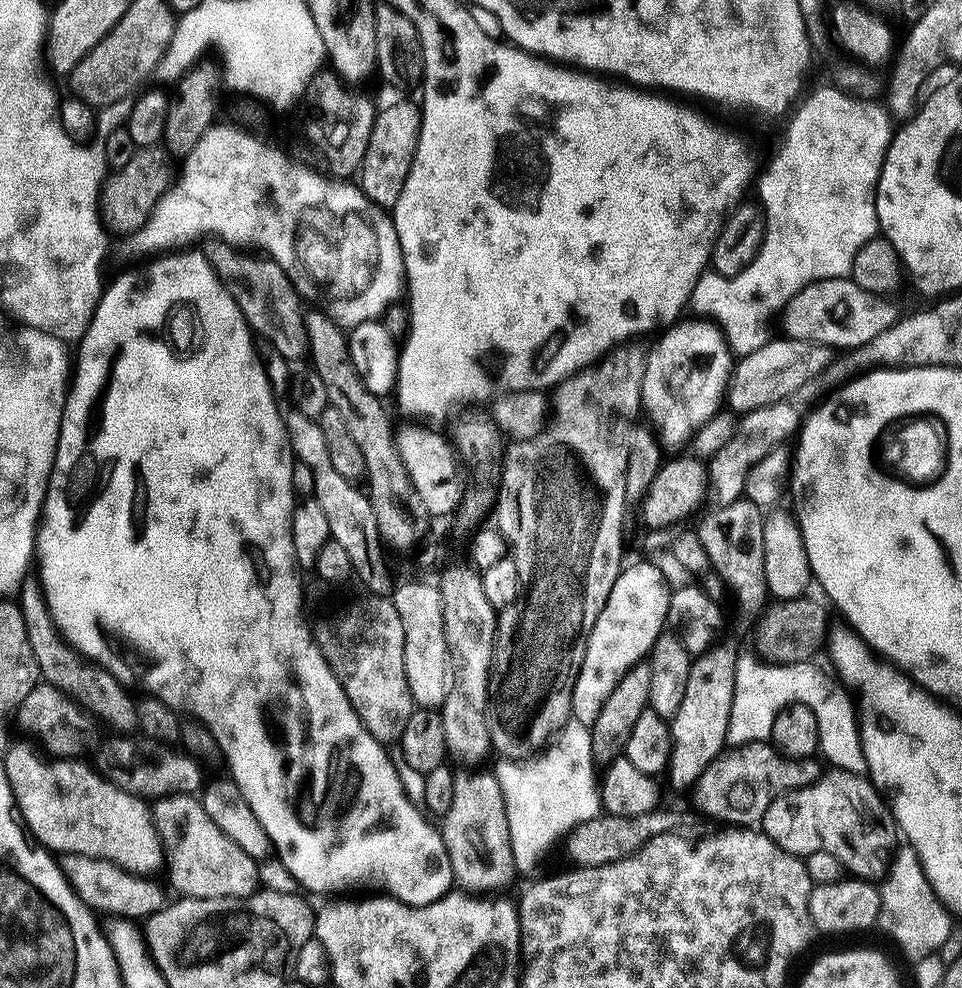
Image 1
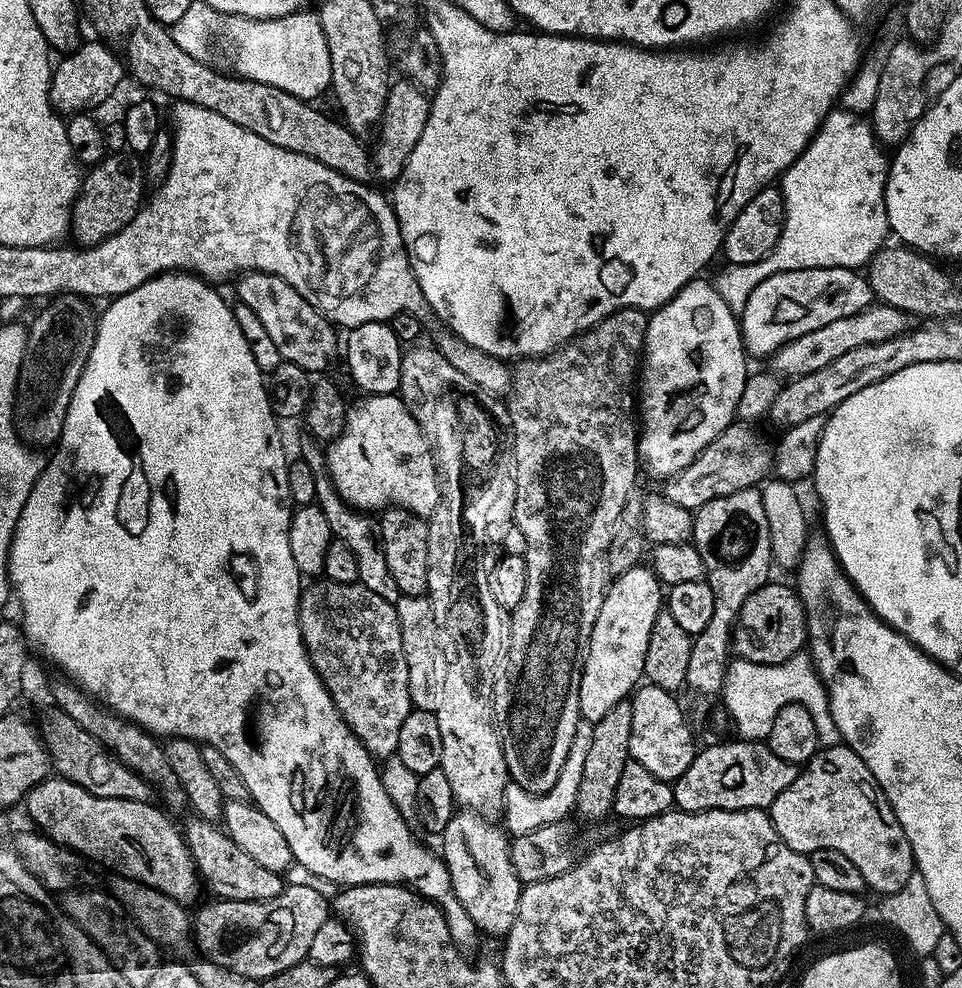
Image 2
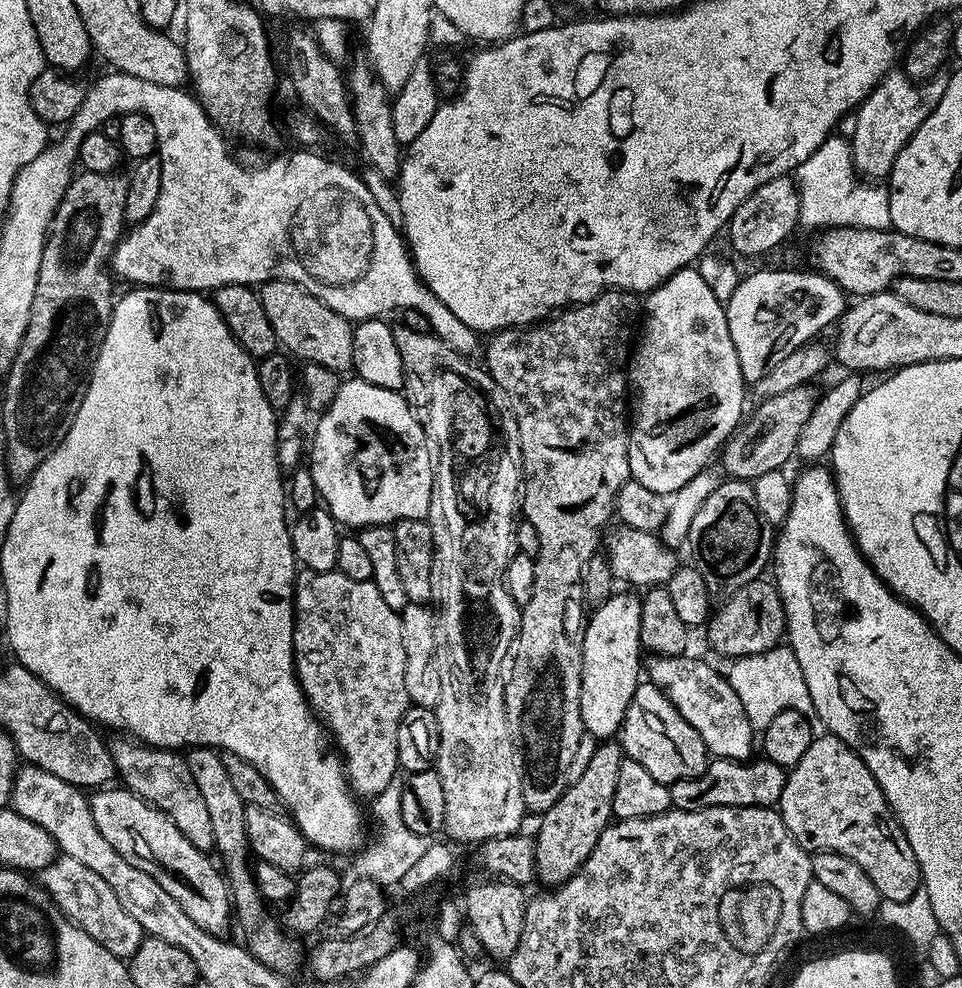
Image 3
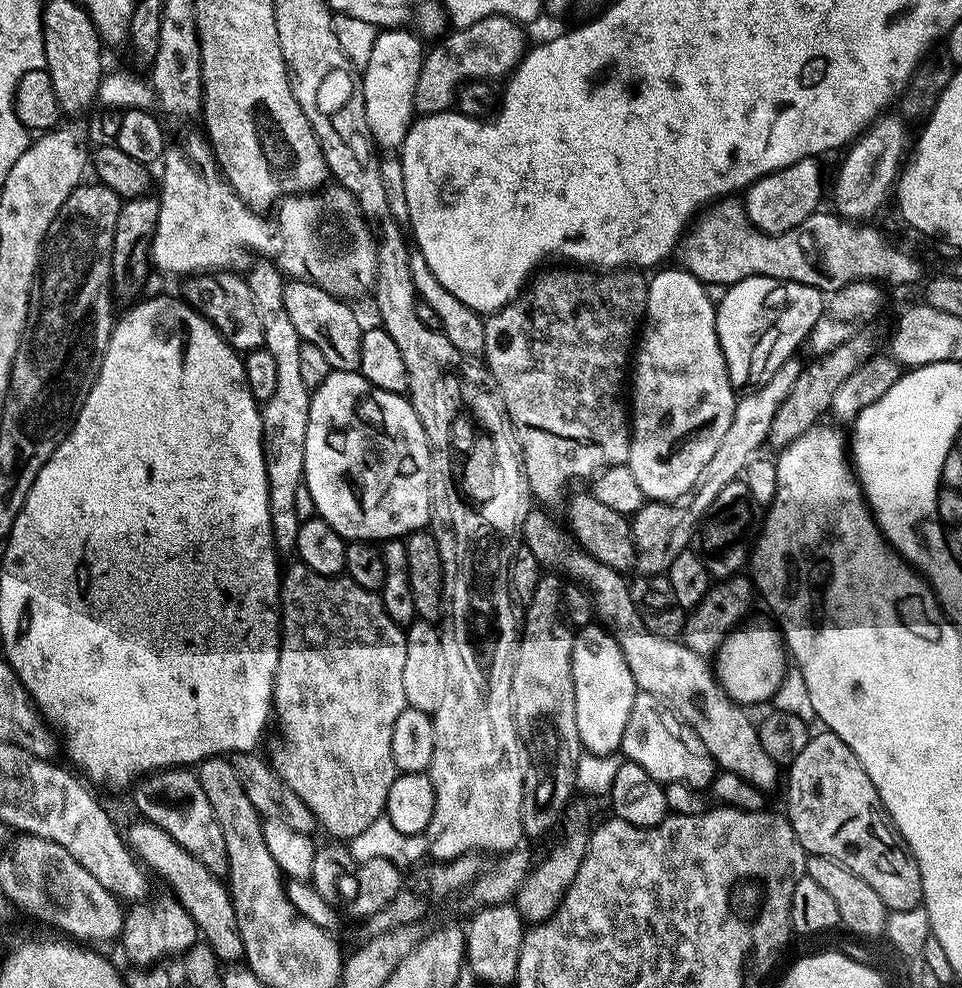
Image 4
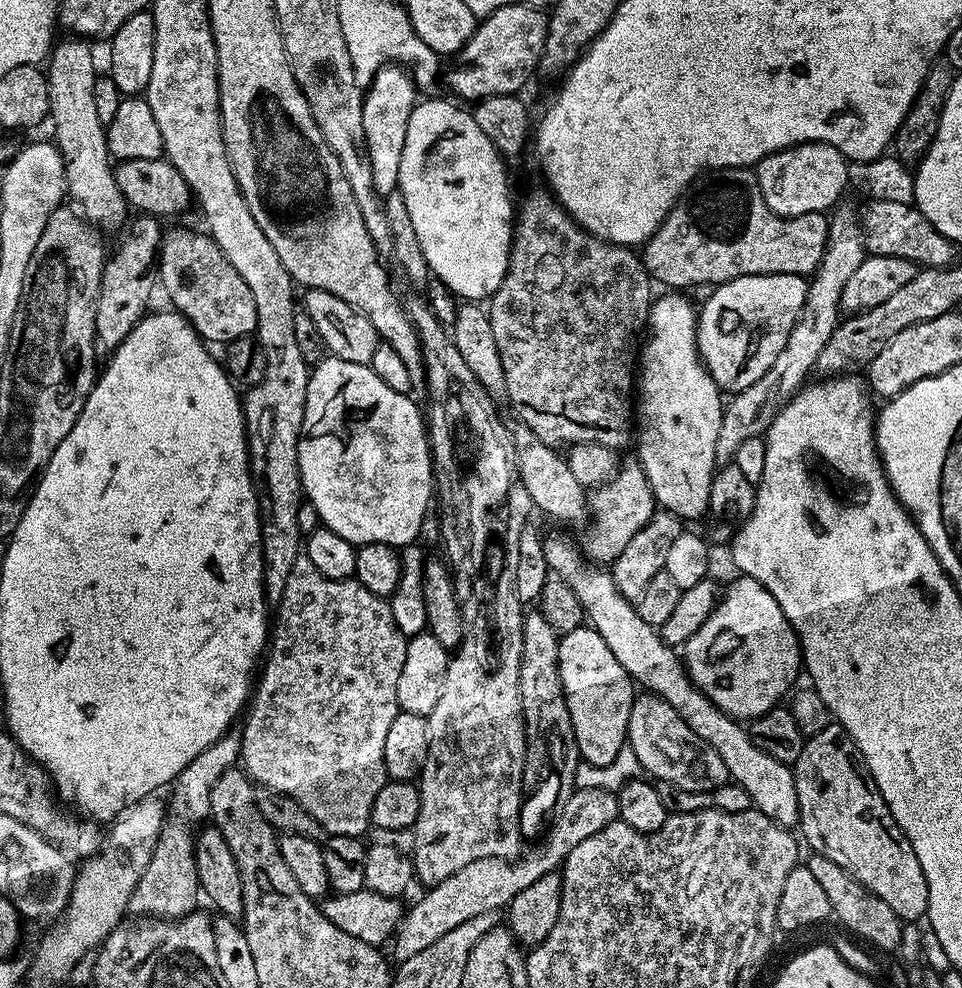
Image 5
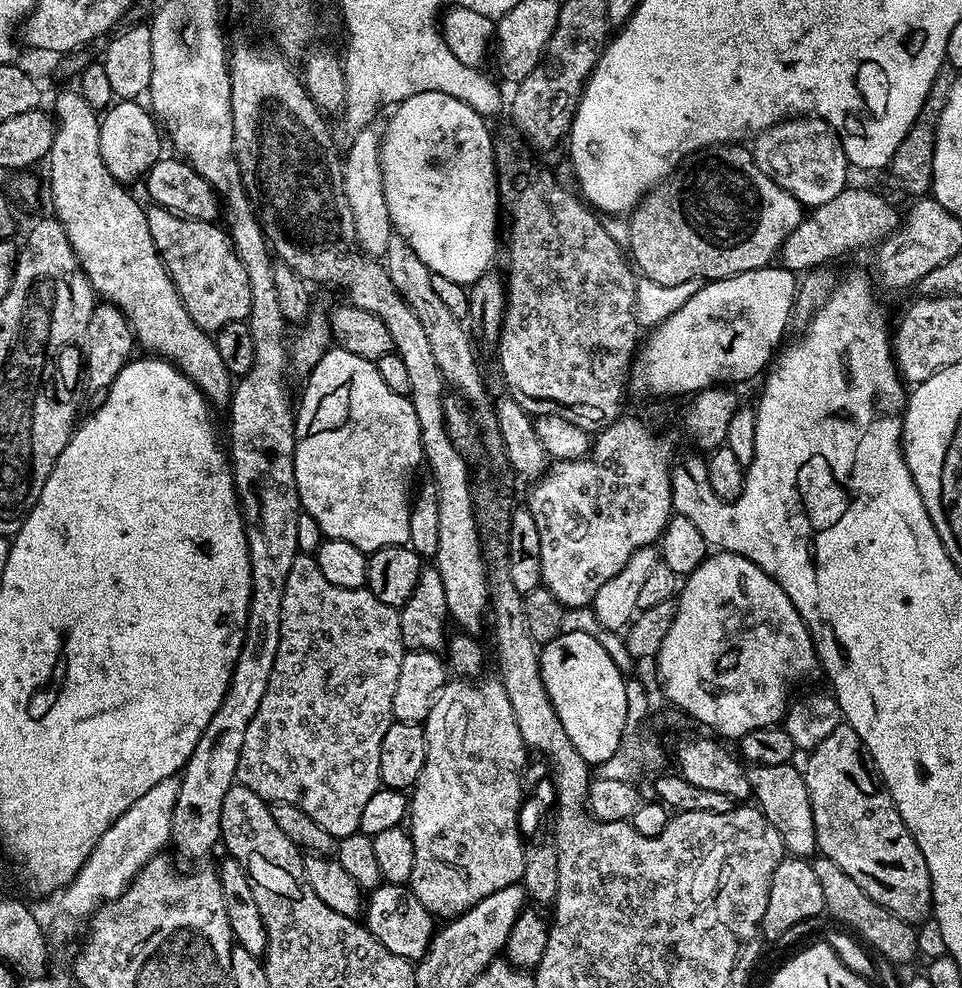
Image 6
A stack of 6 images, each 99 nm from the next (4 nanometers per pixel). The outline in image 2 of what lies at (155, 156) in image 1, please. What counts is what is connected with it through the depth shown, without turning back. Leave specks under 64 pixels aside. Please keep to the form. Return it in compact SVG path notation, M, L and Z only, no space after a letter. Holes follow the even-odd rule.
M127 151L105 155L103 160L91 165L83 177L80 192L72 207L71 235L80 246L102 244L106 238L118 234L136 219L136 213L145 203L146 177L141 157Z

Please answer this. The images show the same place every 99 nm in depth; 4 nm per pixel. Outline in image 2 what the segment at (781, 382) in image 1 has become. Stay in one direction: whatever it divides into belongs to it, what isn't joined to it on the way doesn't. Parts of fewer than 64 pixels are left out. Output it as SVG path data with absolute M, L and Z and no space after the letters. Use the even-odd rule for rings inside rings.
M876 302L873 305L873 308L872 305L865 306L855 316L838 318L838 322L830 322L830 326L818 326L818 330L810 330L810 334L802 334L790 343L782 345L770 357L771 371L780 378L805 376L814 370L822 370L822 366L834 362L834 358L839 358L849 350L858 350L858 346L886 342L908 331L910 327L908 313L889 304Z

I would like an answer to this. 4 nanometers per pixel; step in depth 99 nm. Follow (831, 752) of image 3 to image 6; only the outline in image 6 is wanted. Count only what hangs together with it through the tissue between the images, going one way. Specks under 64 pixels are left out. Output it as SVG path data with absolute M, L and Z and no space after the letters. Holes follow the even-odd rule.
M842 722L834 734L830 734L830 738L822 738L822 742L818 742L818 746L811 749L807 756L808 761L802 764L802 771L814 810L819 855L830 858L830 862L838 862L838 866L842 866L842 870L846 870L846 874L850 874L850 878L854 878L854 882L858 882L858 886L862 886L862 890L874 898L874 902L910 925L921 925L933 915L930 870L926 866L926 858L922 858L922 850L918 850L918 842L914 842L912 831L906 822L902 822L862 738L858 738L847 722Z

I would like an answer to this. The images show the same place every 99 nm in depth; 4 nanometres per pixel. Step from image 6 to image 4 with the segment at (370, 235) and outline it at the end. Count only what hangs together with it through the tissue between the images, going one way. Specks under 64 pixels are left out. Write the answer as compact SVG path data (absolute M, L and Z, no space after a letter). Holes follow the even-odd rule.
M401 26L377 31L374 50L370 50L370 62L366 62L362 70L366 122L373 141L384 150L399 149L417 115L414 89L418 86L418 74L422 70L426 48L420 45L421 37L415 31L408 30Z

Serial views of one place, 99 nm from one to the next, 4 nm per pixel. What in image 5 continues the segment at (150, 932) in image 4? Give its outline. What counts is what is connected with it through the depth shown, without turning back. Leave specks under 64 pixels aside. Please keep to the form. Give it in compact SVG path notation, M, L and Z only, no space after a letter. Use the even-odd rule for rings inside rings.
M229 730L176 776L170 788L172 798L166 804L164 825L160 827L154 854L150 854L150 866L142 870L142 878L138 878L138 886L134 886L134 894L128 903L128 912L133 917L175 920L187 916L197 907L196 896L199 897L201 891L196 869L196 838L202 825L212 815L210 792L214 782L218 782L226 770L237 767L240 737L239 731Z

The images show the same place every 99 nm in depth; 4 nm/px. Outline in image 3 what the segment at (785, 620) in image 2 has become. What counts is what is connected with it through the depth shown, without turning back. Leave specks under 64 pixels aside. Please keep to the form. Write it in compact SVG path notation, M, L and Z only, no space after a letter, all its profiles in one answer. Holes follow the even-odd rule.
M761 578L742 586L723 601L707 621L708 640L720 656L735 658L768 652L785 639L784 600L771 579Z

